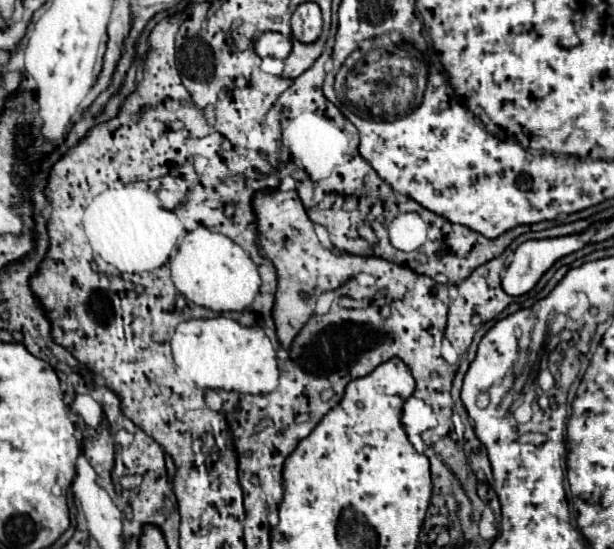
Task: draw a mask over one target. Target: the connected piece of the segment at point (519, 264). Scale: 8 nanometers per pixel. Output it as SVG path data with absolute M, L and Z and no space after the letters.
M582 233L554 239L524 241L522 245L518 245L512 263L502 277L502 289L512 297L528 293L560 257L582 249L582 245L586 245Z

